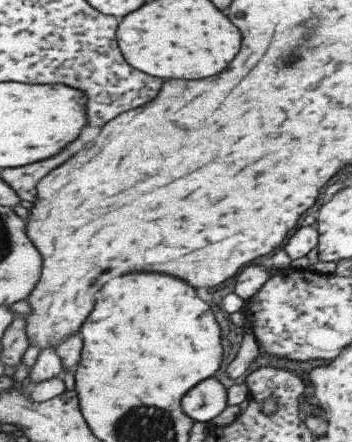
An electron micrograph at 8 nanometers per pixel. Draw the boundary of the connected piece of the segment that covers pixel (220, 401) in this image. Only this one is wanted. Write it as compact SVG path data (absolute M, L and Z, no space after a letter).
M212 376L196 385L192 393L188 393L188 399L183 401L183 408L188 417L209 422L228 409L228 388L220 383L220 379Z

